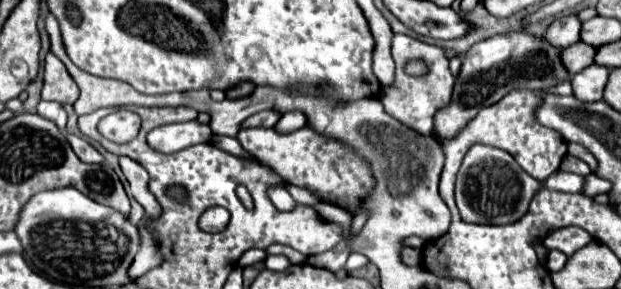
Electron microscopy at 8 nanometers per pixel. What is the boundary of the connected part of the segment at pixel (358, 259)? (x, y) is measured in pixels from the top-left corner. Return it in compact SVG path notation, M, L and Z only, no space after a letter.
M351 253L345 264L345 270L351 272L352 270L365 266L368 262L369 260L364 255L360 253Z

